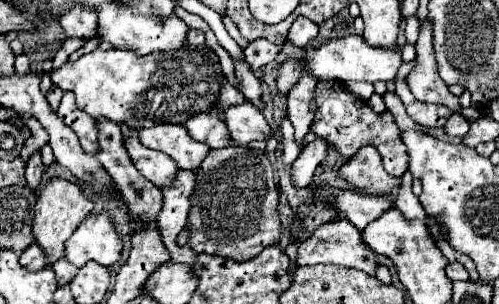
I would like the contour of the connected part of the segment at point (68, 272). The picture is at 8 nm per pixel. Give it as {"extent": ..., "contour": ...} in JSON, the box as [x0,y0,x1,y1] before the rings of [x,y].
{"extent":[52,259,78,287],"contour":[[[66,259],[56,261],[56,263],[52,265],[52,269],[54,269],[54,273],[56,273],[56,279],[58,279],[58,285],[60,285],[60,287],[62,287],[62,285],[68,285],[68,283],[76,277],[76,273],[78,273],[78,267],[70,265],[70,261],[66,261]]]}

